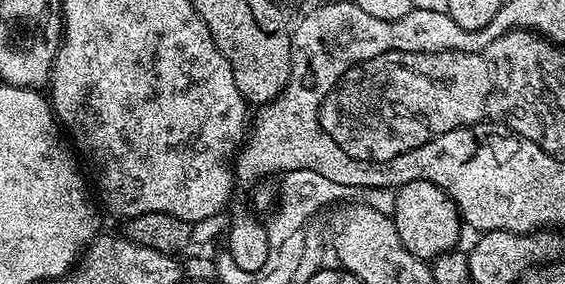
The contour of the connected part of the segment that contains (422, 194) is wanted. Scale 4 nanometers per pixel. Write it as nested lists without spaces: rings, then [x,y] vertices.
[[[417,179],[397,188],[393,195],[392,218],[400,240],[410,253],[425,261],[432,261],[437,255],[453,251],[459,246],[458,238],[461,237],[462,231],[464,232],[464,224],[458,214],[458,207],[444,189],[432,185],[432,181]]]

